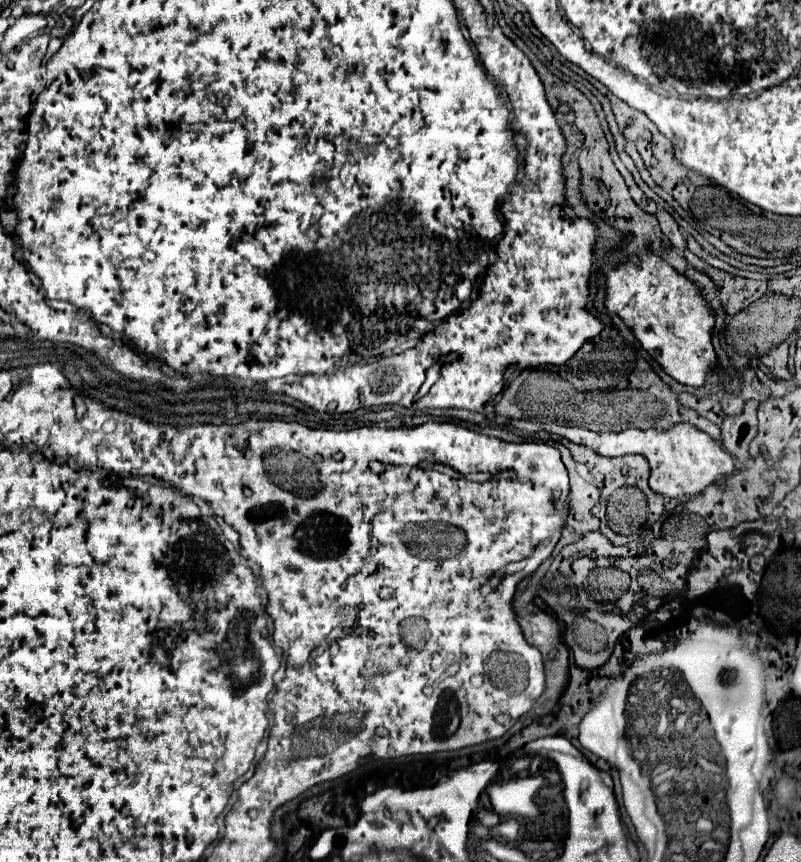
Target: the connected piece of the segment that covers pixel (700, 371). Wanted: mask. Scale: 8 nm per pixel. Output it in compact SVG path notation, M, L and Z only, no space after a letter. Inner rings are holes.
M645 254L643 258L633 256L619 268L606 267L603 272L607 274L607 300L605 300L607 310L619 314L633 328L643 348L663 366L663 370L671 378L687 386L701 386L705 382L707 372L715 364L715 352L711 344L711 328L715 318L713 318L713 310L701 298L697 286L685 276L677 274L667 262L663 262L655 254Z

